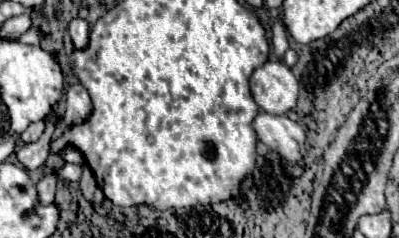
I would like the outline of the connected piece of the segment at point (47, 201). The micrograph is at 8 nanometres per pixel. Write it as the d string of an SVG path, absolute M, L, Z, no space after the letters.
M51 173L51 175L45 175L37 183L37 195L39 195L37 205L51 205L53 203L53 197L55 197L55 181L57 181L57 175Z

